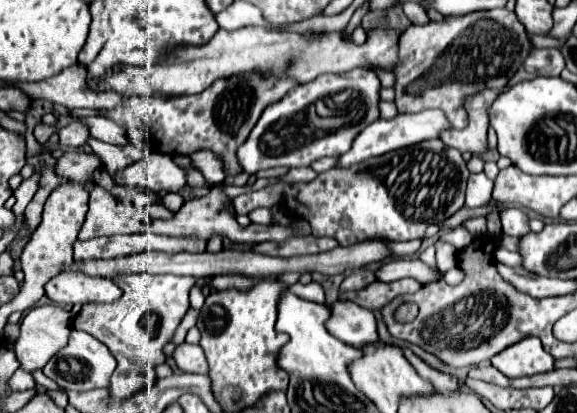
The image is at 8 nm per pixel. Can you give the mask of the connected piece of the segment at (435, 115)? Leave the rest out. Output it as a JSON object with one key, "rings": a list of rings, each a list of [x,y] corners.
{"rings":[[[429,109],[429,111],[421,111],[421,113],[397,113],[395,117],[391,119],[377,119],[373,121],[371,125],[367,125],[355,139],[353,139],[353,145],[347,153],[339,155],[337,157],[337,169],[343,167],[343,169],[349,169],[357,163],[363,163],[367,161],[369,157],[379,157],[379,155],[385,155],[389,151],[395,151],[395,149],[401,149],[401,147],[407,147],[407,145],[415,145],[419,141],[425,141],[425,139],[435,139],[439,137],[439,133],[443,129],[451,127],[447,123],[447,119],[443,117],[443,113],[439,113],[439,109]]]}

